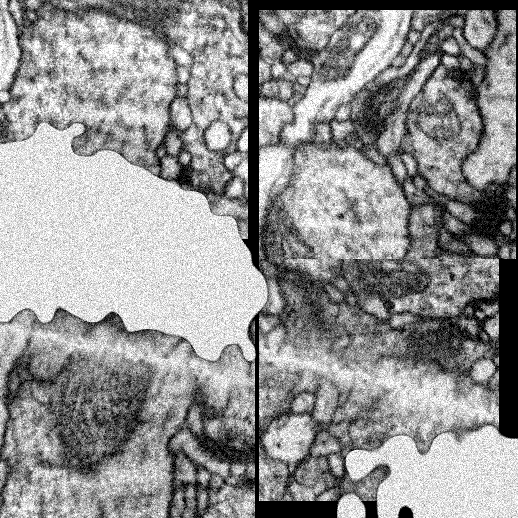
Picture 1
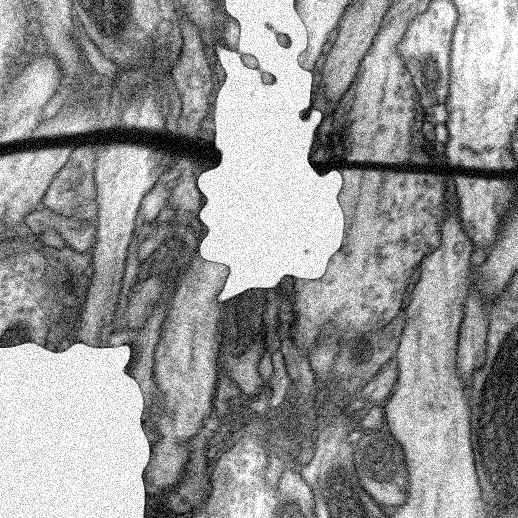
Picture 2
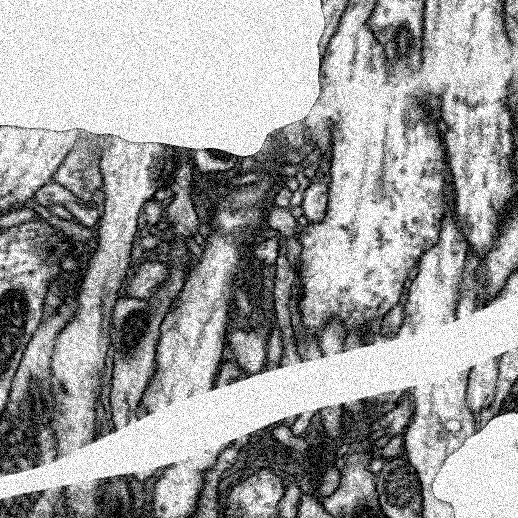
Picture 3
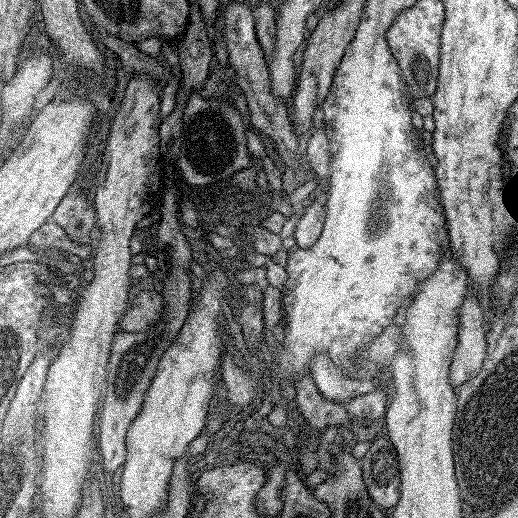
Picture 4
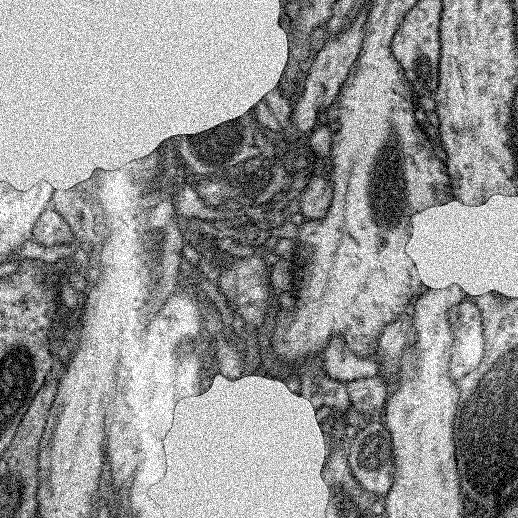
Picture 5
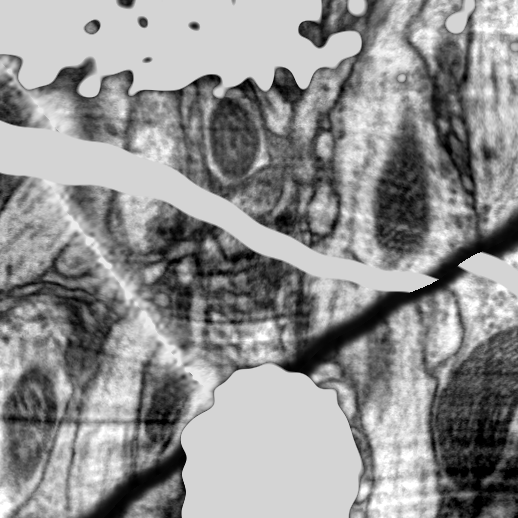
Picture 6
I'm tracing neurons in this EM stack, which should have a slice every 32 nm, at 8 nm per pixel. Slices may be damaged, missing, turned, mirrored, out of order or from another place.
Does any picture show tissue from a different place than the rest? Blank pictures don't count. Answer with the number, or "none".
1

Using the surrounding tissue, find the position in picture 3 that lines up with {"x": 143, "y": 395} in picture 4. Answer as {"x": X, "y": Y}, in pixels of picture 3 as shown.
{"x": 149, "y": 361}

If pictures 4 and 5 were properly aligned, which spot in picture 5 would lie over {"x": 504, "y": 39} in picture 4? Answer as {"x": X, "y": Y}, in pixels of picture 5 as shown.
{"x": 500, "y": 27}

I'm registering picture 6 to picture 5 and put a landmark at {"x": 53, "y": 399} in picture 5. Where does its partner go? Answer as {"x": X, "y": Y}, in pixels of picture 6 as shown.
{"x": 78, "y": 429}

